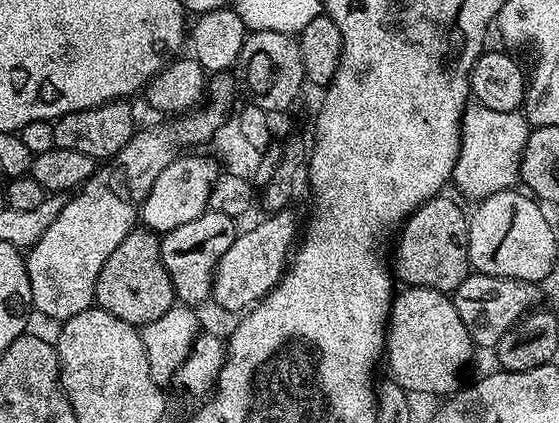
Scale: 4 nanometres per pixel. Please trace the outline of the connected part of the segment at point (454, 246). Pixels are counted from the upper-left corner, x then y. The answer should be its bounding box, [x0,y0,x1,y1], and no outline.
[393,194,472,293]

